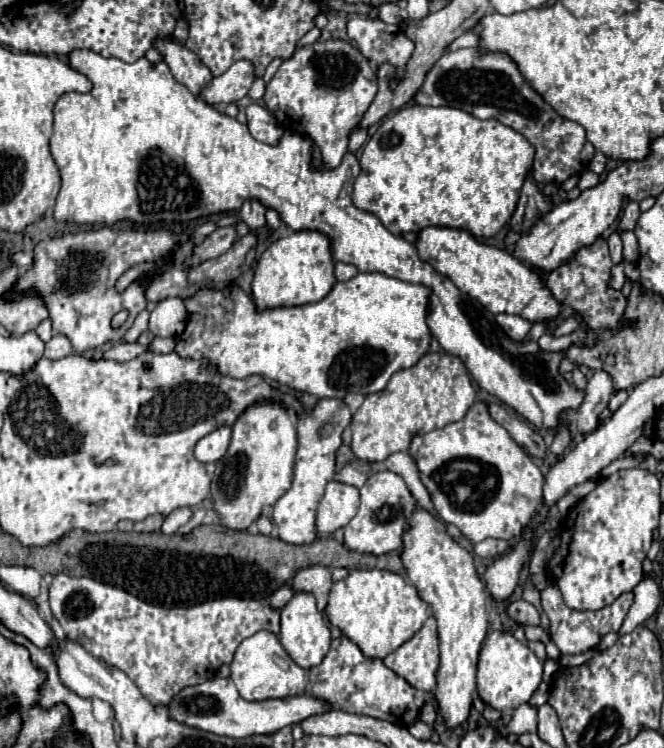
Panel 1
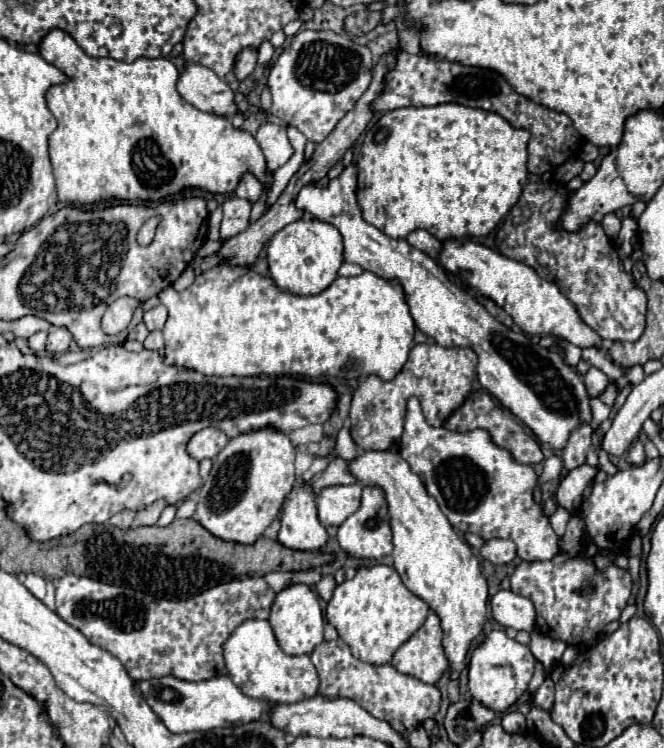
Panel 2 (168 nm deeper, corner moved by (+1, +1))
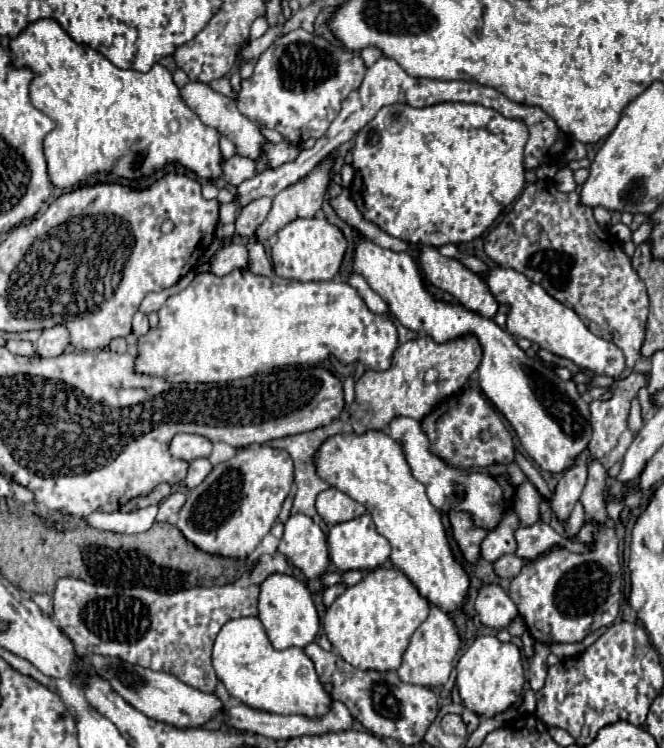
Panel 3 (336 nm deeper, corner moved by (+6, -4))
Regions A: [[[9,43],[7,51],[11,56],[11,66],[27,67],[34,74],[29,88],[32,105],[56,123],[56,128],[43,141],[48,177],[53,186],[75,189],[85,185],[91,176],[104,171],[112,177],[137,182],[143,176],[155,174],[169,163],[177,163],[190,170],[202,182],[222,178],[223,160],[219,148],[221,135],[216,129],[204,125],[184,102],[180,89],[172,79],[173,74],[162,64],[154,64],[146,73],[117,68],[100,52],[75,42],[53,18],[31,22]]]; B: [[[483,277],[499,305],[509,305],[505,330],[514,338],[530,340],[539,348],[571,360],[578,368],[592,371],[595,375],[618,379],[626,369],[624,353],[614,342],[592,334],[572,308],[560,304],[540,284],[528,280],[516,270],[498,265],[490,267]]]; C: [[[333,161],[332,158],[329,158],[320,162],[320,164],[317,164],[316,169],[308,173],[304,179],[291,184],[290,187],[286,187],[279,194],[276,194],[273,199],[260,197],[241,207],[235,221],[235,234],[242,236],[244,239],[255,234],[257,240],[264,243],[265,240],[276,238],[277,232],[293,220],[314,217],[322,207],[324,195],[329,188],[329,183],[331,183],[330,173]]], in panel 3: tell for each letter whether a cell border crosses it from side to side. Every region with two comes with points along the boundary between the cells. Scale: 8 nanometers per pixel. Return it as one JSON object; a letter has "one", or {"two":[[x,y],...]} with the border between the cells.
{"A":"one","B":"one","C":{"two":[[272,199],[270,208],[257,226],[254,231],[255,233]]}}

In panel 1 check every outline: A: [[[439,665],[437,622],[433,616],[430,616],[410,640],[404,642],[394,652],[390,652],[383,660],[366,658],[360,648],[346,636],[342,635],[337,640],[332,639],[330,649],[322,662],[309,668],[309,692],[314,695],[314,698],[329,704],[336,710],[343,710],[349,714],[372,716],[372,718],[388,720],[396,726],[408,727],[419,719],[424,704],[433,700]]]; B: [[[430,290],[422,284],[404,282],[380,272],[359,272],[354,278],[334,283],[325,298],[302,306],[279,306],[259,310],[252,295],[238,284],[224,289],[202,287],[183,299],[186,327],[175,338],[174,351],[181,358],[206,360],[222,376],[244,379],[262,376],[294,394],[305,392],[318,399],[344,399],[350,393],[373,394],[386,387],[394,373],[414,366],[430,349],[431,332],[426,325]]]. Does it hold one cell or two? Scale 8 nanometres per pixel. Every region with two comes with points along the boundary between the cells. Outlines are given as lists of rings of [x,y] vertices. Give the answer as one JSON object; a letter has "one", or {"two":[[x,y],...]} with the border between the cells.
{"A":{"two":[[383,660],[385,665],[416,688],[424,689],[433,694]]},"B":"one"}

